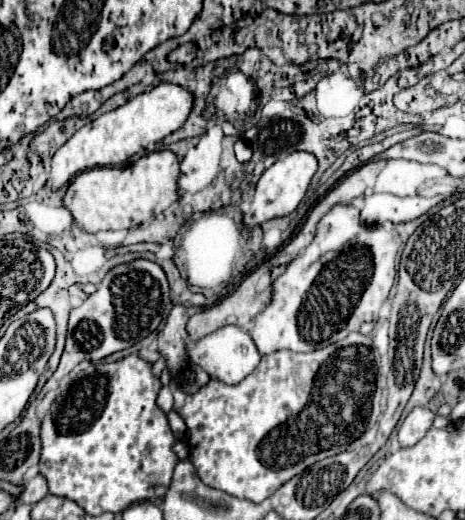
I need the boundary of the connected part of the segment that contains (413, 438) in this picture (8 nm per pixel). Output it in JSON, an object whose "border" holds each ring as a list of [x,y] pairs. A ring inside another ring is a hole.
{"border":[[[421,406],[413,408],[399,426],[399,444],[405,448],[417,444],[425,436],[425,432],[431,428],[433,418],[435,414],[429,408],[421,408]]]}

